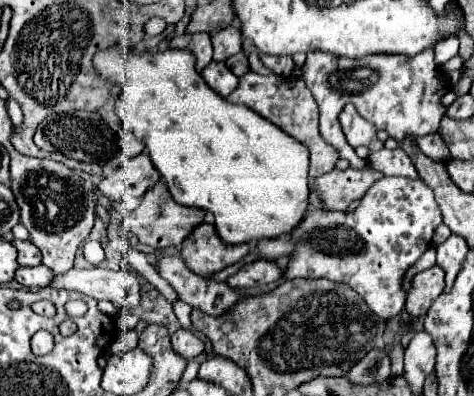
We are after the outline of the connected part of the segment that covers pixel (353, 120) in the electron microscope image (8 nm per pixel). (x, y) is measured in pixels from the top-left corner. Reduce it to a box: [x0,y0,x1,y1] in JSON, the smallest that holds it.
[340,104,384,152]

